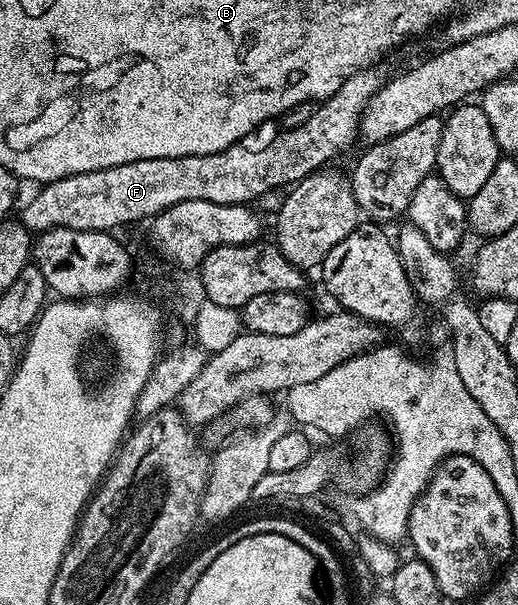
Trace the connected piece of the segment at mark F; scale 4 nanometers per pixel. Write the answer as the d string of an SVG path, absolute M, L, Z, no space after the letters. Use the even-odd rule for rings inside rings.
M379 67L362 69L337 87L332 97L318 106L319 109L304 125L295 125L284 133L279 133L264 149L250 149L247 143L230 145L225 151L213 155L189 155L188 157L166 157L165 159L141 159L137 163L125 163L121 167L109 167L101 171L89 171L69 175L65 179L46 182L33 199L22 209L19 220L32 233L49 229L76 229L77 231L115 231L118 225L127 225L130 221L154 219L158 213L173 207L182 201L208 201L222 205L245 205L255 203L258 197L266 195L270 189L282 190L296 181L305 179L310 173L330 166L338 153L343 152L359 137L361 115L385 83L385 76Z

